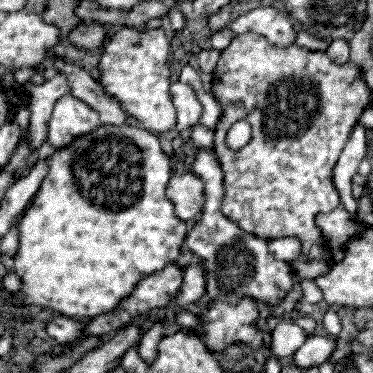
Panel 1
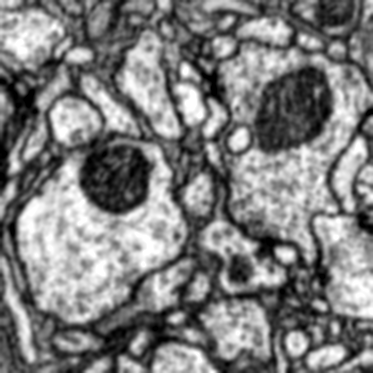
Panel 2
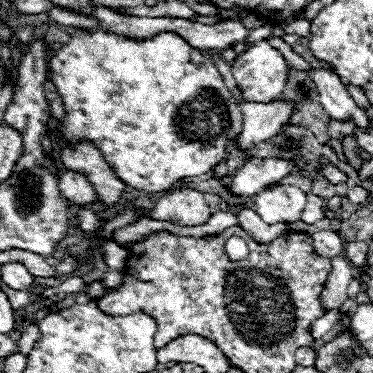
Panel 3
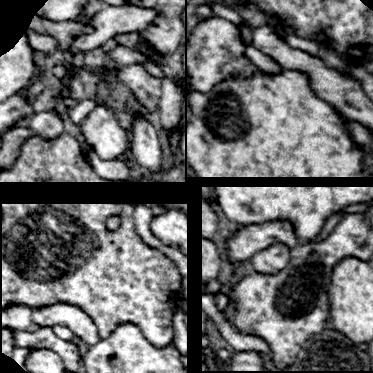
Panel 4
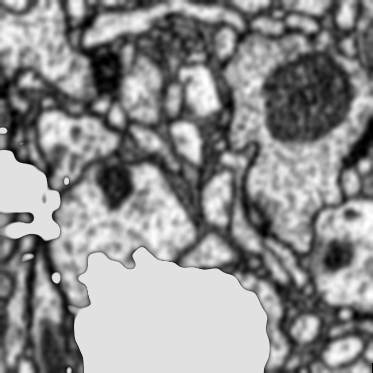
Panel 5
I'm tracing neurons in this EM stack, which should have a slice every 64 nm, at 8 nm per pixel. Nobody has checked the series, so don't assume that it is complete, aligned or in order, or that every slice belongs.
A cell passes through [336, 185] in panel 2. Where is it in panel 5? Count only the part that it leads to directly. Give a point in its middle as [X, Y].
[350, 180]

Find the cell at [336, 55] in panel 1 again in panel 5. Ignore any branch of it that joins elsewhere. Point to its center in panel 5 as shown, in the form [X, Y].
[346, 45]

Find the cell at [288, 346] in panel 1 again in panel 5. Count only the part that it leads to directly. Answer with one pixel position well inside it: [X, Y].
[304, 329]

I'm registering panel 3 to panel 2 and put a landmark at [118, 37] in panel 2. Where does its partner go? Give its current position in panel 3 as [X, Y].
[348, 144]

